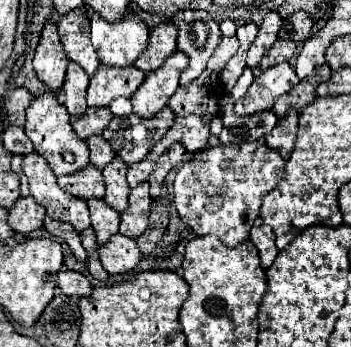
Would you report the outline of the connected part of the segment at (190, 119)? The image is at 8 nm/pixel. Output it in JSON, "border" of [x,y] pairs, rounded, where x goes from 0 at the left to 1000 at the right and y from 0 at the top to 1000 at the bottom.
{"border":[[[672,104],[667,110],[632,110],[610,161],[593,173],[593,190],[587,202],[558,225],[547,231],[541,242],[524,242],[524,248],[507,248],[507,259],[496,265],[496,277],[479,288],[479,311],[501,329],[501,346],[496,346],[496,363],[473,380],[473,392],[456,403],[456,415],[444,415],[444,427],[433,427],[427,450],[416,461],[405,461],[399,473],[376,473],[365,484],[365,530],[370,542],[387,542],[393,530],[405,524],[422,524],[427,501],[433,501],[433,484],[444,473],[444,461],[456,455],[456,444],[467,444],[496,409],[513,409],[524,415],[530,438],[564,438],[575,432],[581,421],[593,421],[593,398],[598,398],[598,352],[621,334],[627,323],[627,288],[638,277],[638,254],[627,242],[627,207],[638,202],[638,190],[650,184],[650,173],[672,156],[678,144],[678,115]]]}

